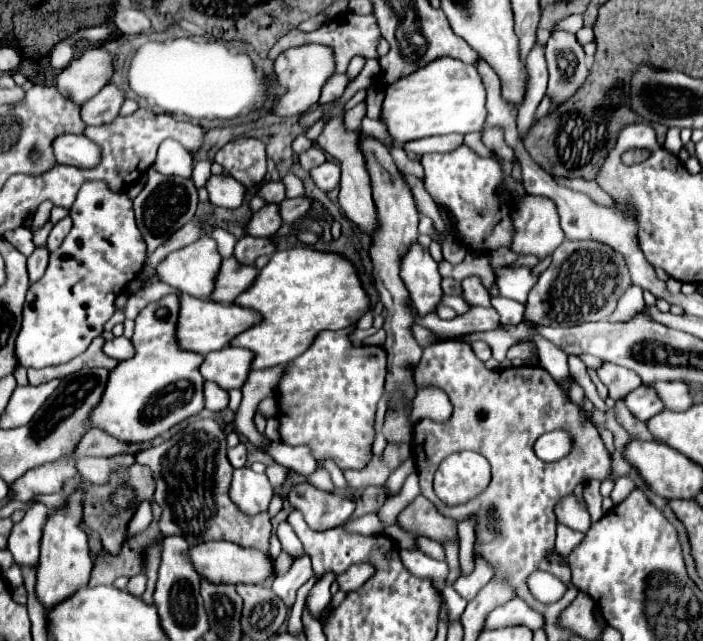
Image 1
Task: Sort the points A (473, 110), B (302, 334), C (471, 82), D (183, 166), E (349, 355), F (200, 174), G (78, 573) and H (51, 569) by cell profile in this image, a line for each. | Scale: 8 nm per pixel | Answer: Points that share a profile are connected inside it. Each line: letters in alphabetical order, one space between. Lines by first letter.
A C
B
D
E
F
G H

